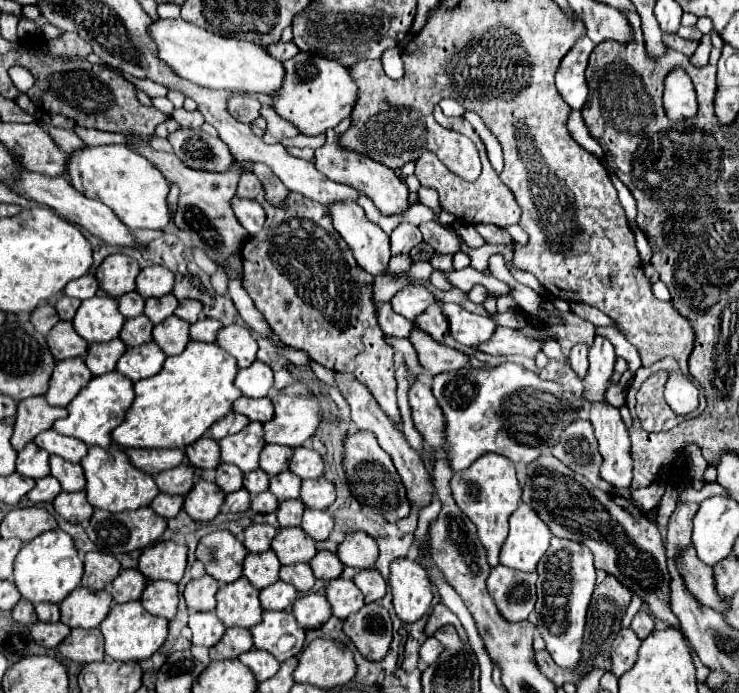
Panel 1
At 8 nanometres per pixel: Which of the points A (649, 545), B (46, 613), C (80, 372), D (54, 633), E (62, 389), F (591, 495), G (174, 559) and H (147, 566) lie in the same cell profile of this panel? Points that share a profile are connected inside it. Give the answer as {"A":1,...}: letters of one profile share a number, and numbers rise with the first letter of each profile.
{"A":1,"B":2,"C":3,"D":4,"E":3,"F":1,"G":5,"H":5}

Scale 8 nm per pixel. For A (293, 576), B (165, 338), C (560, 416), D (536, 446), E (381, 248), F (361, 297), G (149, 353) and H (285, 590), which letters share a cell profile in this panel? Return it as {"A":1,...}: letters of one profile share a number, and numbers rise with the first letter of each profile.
{"A":1,"B":2,"C":3,"D":3,"E":4,"F":5,"G":6,"H":7}

